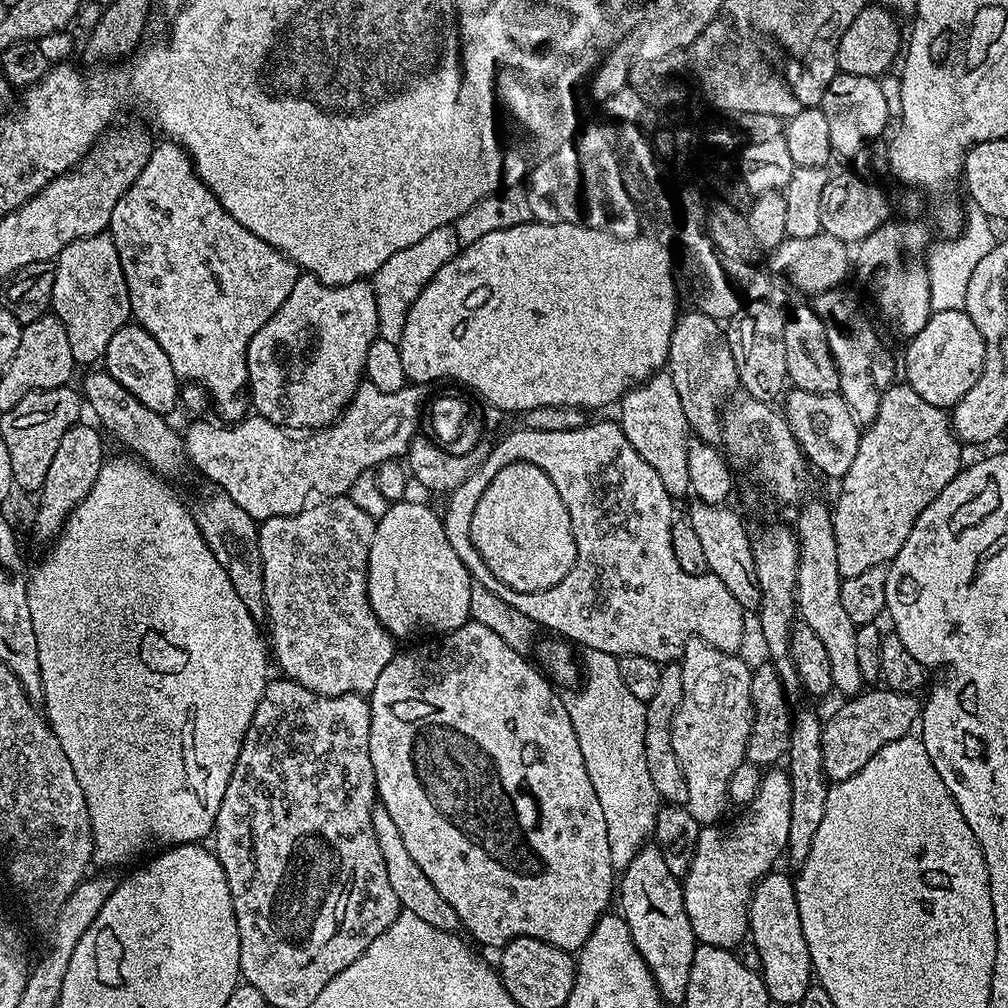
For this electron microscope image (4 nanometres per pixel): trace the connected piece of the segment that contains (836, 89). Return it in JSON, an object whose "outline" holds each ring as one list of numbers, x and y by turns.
{"outline":[[840,72,826,86,826,94,819,102,830,125,830,146,837,157,854,158,869,142,883,137,884,127,890,124,886,110,886,96,880,80,874,76,859,76]]}

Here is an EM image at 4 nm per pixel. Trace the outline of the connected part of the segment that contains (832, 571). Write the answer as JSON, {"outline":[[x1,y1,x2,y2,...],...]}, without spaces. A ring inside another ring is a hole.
{"outline":[[811,500,799,509,800,517,794,523,796,543,800,545,796,571,796,607,799,619,810,626,810,630,814,630,830,658,833,689,837,693,840,691,842,697,851,698,865,687,862,670,858,670,858,646,854,643,858,626,850,622,850,614,846,614,842,606,842,577,838,570,838,542,834,538,832,508,820,500]]}

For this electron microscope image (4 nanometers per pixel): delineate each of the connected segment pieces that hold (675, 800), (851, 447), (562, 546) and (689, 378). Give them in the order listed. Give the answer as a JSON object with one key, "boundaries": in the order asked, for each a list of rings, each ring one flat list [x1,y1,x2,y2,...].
{"boundaries":[[[669,662,661,667,660,673,662,678,658,682,658,691,655,692,654,698,647,700,644,706,646,767,650,770,650,782,654,782,654,790,660,795,664,804,687,805,686,774,682,774,678,754,674,754,674,738,672,737,672,723,678,706,682,706,682,670,679,663]],[[792,388,783,397,782,411,784,417,788,419,788,425,798,442,798,446,804,451,805,460,817,473,820,471,824,476,842,478,846,474,846,470,850,470,850,465,854,462,854,454,858,454,862,425,854,418,850,406,846,404,841,396,835,392,830,394,810,394,802,391,800,388]],[[511,463,491,479,475,504,470,534,493,577,501,584,510,585,516,592,541,592,557,585,573,568,577,558,569,511,549,476,532,463]],[[699,310,691,311,681,311,677,315,676,328,672,332,670,346,668,347,666,371,674,382,674,390,678,390,678,399,682,402,682,411,686,413,689,429,699,439,708,444,716,444,721,439,720,412,718,411,718,404,716,408,716,396,724,398,740,388,738,366,734,366,734,354,730,354,730,342,726,335,725,325,721,321,702,314]]]}

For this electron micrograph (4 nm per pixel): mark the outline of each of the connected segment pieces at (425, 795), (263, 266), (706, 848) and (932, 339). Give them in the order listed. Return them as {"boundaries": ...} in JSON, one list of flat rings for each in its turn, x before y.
{"boundaries":[[[470,619,467,624,458,626,452,632,445,632,435,638,428,638,425,644,416,644,413,648,397,651,393,656,390,666,378,674,378,686,370,694,368,705,370,706,370,762,374,762,374,778,376,779,376,794,379,803,394,818,394,823,398,825,398,830,402,834,402,839,406,841,408,853,422,866,422,874,434,882,434,887,438,889,438,894,446,898,450,906,454,906,454,914,458,914,463,931,467,933,473,941,480,944,489,944,495,950,503,949,505,944,510,943,519,936,529,936,538,938,542,942,550,942,554,946,564,948,567,952,575,953,590,938,594,926,600,921,600,917,609,911,608,903,614,900,614,869,612,867,612,855,610,854,610,838,606,838,606,818,602,815,602,805,598,802,598,794,594,794,594,785,590,782,590,774,586,774,586,758,582,758,582,746,578,746,578,734,574,734,574,722,570,722,568,705,565,697,556,693,557,685,539,667,537,669,528,661,529,657,525,653,514,650,498,636,494,630,487,626,482,626,476,620]],[[167,142,168,144,157,143,152,149,152,153,149,156,149,161,146,162,145,168,138,178,133,182,133,185,130,186,122,198,119,198,117,206,114,208,114,212,110,217,110,222,107,231,110,233,114,246,118,250,118,258,122,262,122,274,126,278,126,290,130,294,130,306,132,307,132,320,135,323,140,324,144,327,146,331,151,334,151,336,156,339,158,346,162,346,162,350,166,350,166,358,170,358,170,366,174,366,174,374,176,379,181,382,191,382,194,384,199,384,201,388,204,389,205,393,210,397,211,403,212,400,216,403,216,408,220,411,219,419,224,422,239,422,249,415,250,412,250,393,247,389,248,387,248,347,250,342,254,338,254,334,258,334,258,330,262,330,262,326,266,326,266,322,270,322,270,318,274,318,274,314,282,306,282,302,286,302,286,298,290,298,290,290,294,290,294,282,299,276,302,275,301,269,297,268,295,262,289,258,289,256,283,256,281,252,274,246,270,246,262,238,258,238,250,230,246,230,246,226,242,226,235,218,231,216,230,213,218,202,218,198,213,194,210,189,208,189,200,175,196,172,196,167,192,165,192,157,188,155,188,151,184,149,182,144,175,142]],[[768,770,760,777,756,796,743,809,736,820,732,833,723,832,720,826,701,827,694,850,694,862,682,878,684,885,684,905,694,926,697,941,719,948,735,949,748,936,748,907,752,901,752,889,767,872,773,871,779,856,785,855,790,838,790,778,787,771]],[[963,310,933,312,932,317,926,322,926,326,922,326,922,330,918,330,918,334,911,337,907,344,908,349,904,352,904,360,902,356,903,379,912,387,914,394,926,398,926,402,930,402,930,406,938,406,945,410,951,410,963,398,966,390,970,390,970,386,974,386,974,382,978,382,986,362,986,346,982,334,978,330,978,326,974,326,974,322,970,322,967,312]]]}

